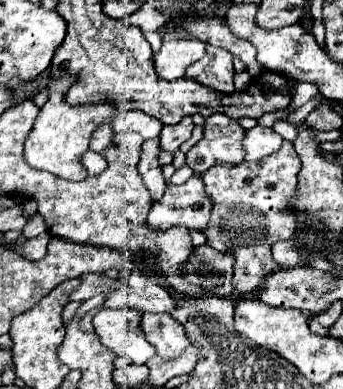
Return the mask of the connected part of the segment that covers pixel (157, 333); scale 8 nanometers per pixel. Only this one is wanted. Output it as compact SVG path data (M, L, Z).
M145 314L141 320L141 330L147 342L157 350L159 358L173 360L185 352L189 338L175 318L169 314Z

